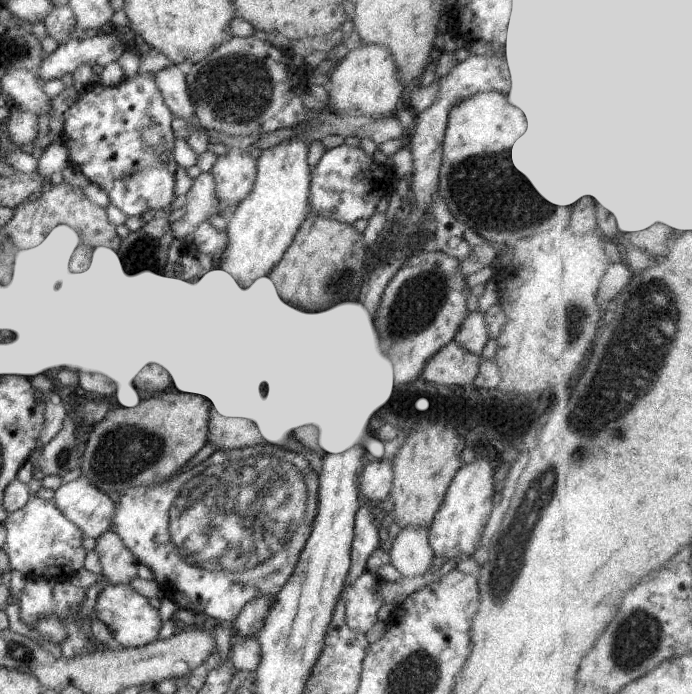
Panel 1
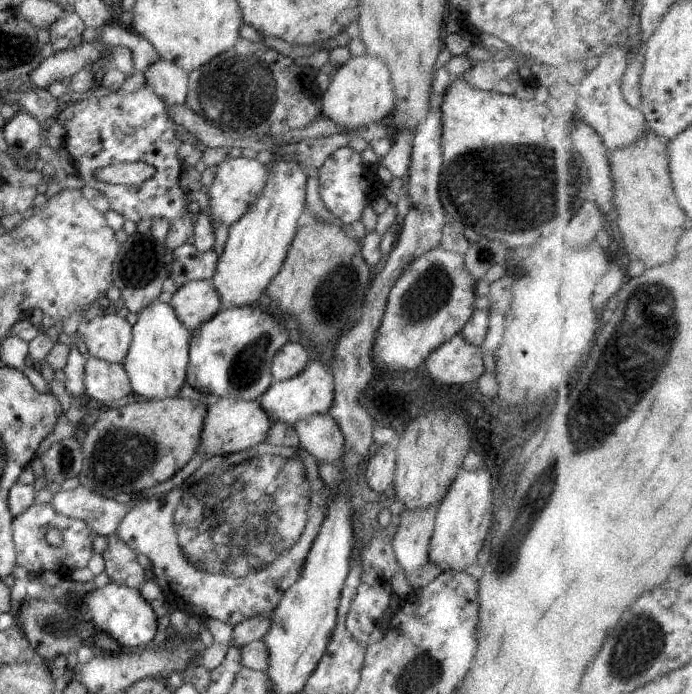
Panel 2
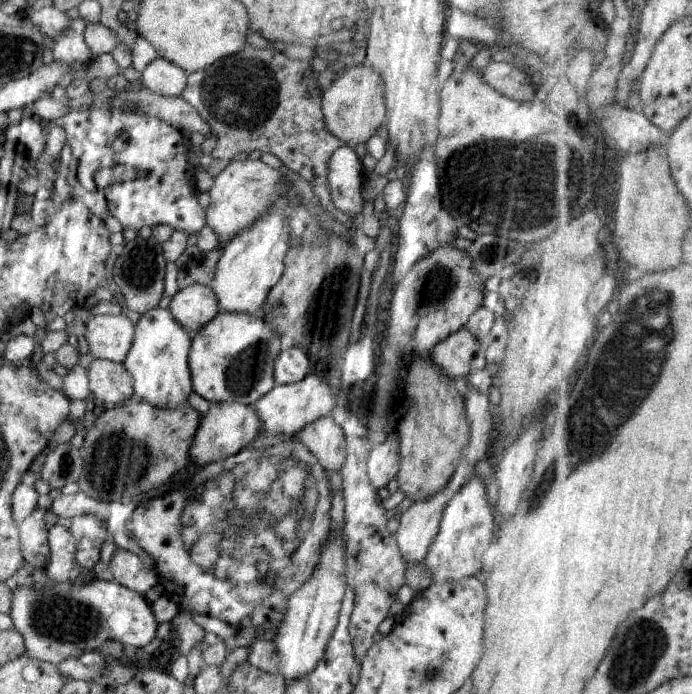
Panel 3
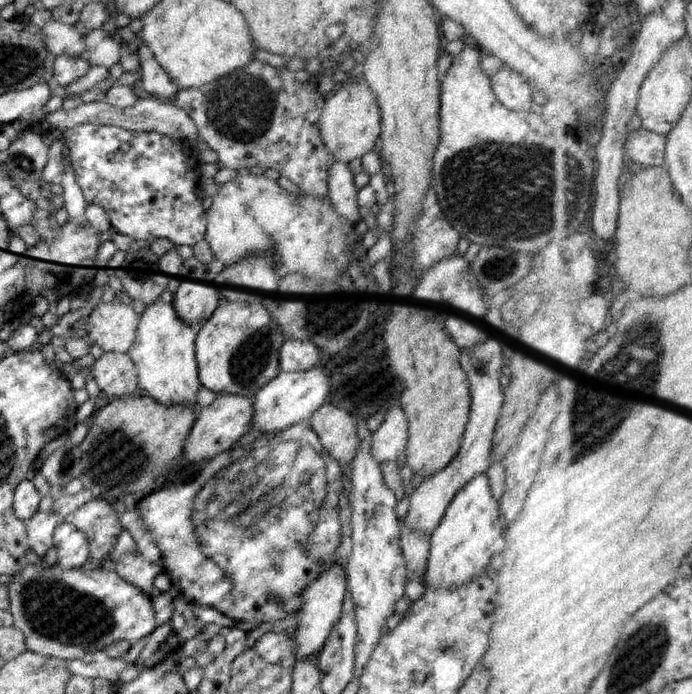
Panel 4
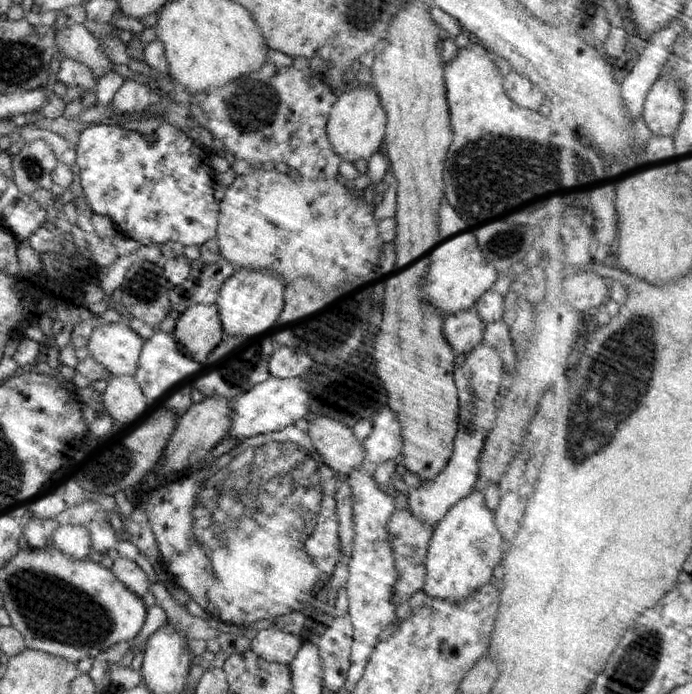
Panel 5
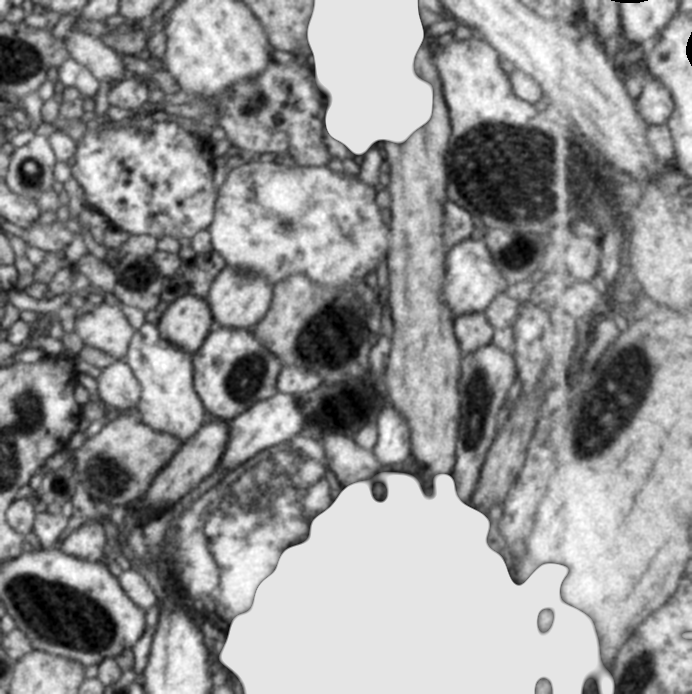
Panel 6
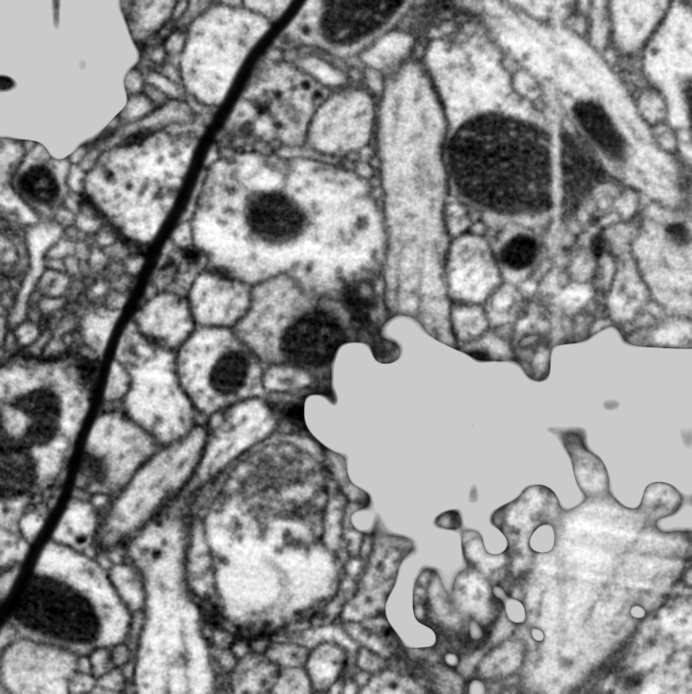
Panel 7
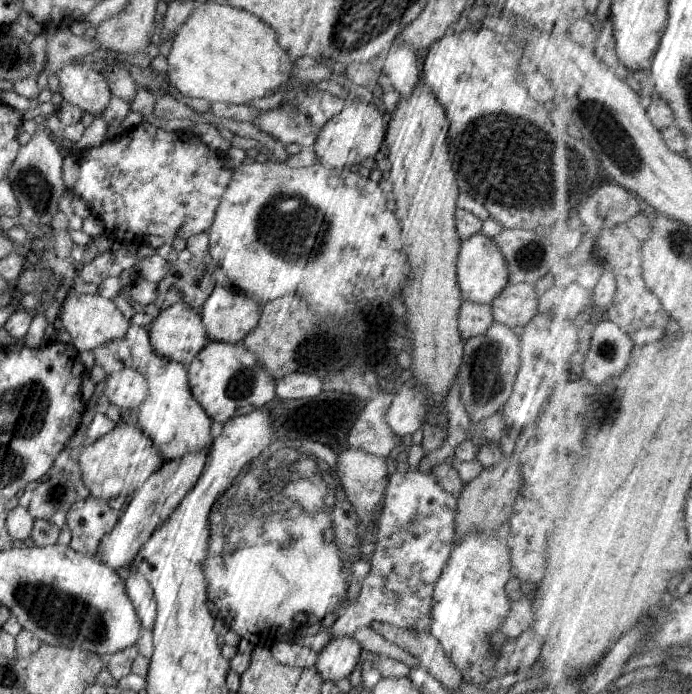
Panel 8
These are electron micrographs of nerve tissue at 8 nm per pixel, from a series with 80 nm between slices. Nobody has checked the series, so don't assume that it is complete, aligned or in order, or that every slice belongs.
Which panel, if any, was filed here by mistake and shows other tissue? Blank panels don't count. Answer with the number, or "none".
none

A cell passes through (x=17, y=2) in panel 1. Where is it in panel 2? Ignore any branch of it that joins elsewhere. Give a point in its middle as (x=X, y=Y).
(x=42, y=14)

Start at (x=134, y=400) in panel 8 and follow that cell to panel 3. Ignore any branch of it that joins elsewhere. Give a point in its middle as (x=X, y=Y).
(x=109, y=381)

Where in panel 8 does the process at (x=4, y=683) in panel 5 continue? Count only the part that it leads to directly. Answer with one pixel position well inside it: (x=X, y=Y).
(x=58, y=675)

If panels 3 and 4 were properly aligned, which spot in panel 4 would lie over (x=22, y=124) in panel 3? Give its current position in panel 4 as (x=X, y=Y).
(x=20, y=132)

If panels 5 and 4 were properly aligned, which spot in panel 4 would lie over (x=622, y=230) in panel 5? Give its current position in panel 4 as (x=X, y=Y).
(x=626, y=256)

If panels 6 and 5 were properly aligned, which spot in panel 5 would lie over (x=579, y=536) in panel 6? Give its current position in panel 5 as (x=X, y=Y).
(x=577, y=532)

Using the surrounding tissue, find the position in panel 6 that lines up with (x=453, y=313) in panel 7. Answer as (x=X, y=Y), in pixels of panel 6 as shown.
(x=459, y=316)

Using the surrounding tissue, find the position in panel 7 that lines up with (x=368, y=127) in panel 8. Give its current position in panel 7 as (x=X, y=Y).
(x=359, y=122)

